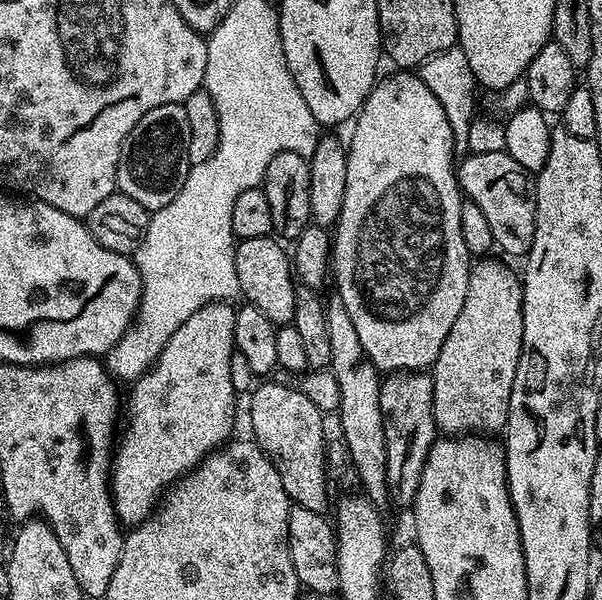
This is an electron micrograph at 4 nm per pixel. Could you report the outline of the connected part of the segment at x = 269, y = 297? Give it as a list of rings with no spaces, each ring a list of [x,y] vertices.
[[[258,237],[239,241],[235,247],[235,266],[242,300],[255,305],[257,311],[261,311],[261,315],[265,315],[265,319],[277,327],[291,324],[297,284],[293,276],[292,258],[288,250],[286,253],[278,243],[278,240],[271,237]]]

